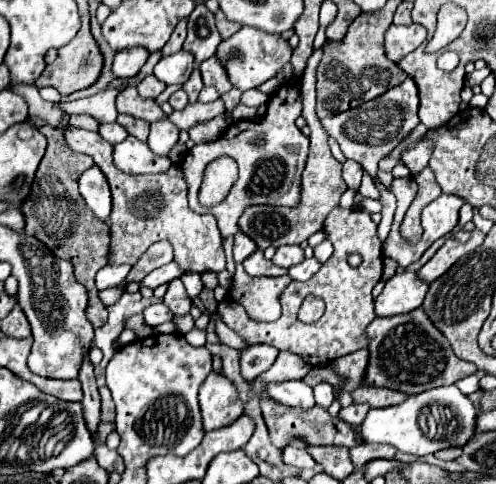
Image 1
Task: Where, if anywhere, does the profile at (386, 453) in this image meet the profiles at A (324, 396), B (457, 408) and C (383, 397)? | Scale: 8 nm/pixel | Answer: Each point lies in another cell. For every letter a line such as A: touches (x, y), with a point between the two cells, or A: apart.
A: apart
B: touches (382, 443)
C: apart

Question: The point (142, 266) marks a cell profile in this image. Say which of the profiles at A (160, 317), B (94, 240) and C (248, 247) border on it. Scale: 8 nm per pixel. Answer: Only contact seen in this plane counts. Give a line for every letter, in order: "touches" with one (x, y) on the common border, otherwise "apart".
A: apart
B: apart
C: apart

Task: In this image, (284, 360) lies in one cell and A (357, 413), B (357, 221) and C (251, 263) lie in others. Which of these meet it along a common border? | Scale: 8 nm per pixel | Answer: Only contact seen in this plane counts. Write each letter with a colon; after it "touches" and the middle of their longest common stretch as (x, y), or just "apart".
A: apart
B: touches (297, 355)
C: apart

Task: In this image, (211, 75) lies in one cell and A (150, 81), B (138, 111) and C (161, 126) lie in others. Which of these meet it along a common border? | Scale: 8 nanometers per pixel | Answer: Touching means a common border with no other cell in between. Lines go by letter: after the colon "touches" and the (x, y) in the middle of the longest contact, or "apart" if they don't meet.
A: apart
B: apart
C: apart

